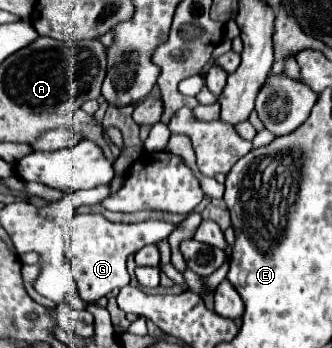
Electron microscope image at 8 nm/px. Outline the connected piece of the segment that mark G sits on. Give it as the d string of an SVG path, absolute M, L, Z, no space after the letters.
M76 214L64 226L64 240L68 244L68 260L72 262L74 282L80 298L84 302L98 302L112 290L124 288L130 282L126 272L126 258L132 252L138 252L146 244L156 244L162 238L168 238L174 230L174 224L148 220L140 224L116 224L106 220L102 214Z

